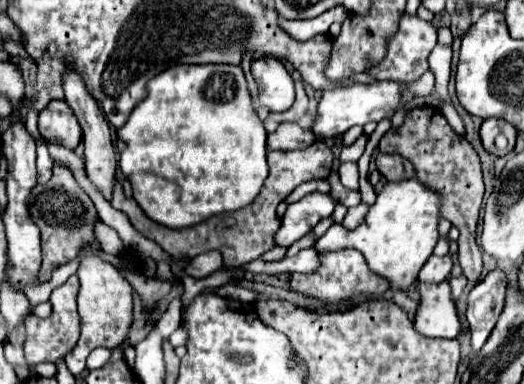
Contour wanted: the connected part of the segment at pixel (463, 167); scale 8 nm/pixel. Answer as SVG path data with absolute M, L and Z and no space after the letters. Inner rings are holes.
M415 107L405 115L405 121L401 127L391 129L381 139L381 151L383 153L397 153L405 159L409 159L415 167L415 177L425 187L433 189L441 197L441 217L451 221L461 235L459 235L459 265L463 269L463 275L467 277L465 295L479 283L479 275L483 269L481 259L481 247L477 245L477 221L479 221L479 209L483 199L483 177L481 177L481 165L475 149L469 145L469 141L461 135L457 135L447 119L443 117L439 107Z

